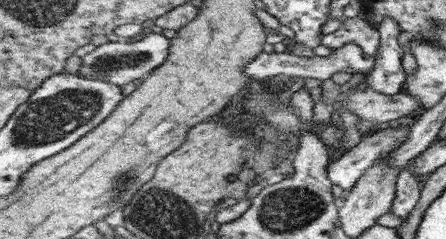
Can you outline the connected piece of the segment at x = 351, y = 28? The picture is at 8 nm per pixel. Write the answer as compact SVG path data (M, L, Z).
M357 17L348 18L338 32L324 35L321 45L335 50L351 42L361 46L364 52L374 55L381 43L381 33L378 27L369 21Z

